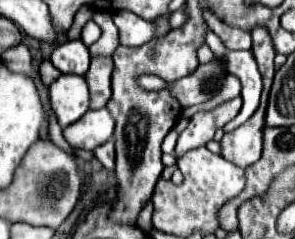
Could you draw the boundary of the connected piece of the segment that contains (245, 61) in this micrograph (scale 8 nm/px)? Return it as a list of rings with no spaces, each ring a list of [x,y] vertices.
[[[213,31],[207,33],[207,45],[215,53],[217,59],[223,59],[223,63],[227,63],[229,73],[233,73],[241,79],[241,87],[243,87],[241,89],[243,107],[237,113],[237,117],[233,117],[227,127],[223,127],[223,131],[227,133],[227,131],[233,131],[235,127],[239,127],[239,123],[245,123],[249,119],[249,115],[255,113],[255,107],[259,107],[261,75],[259,75],[259,69],[257,69],[257,63],[255,63],[255,57],[251,55],[251,51],[227,49]]]

